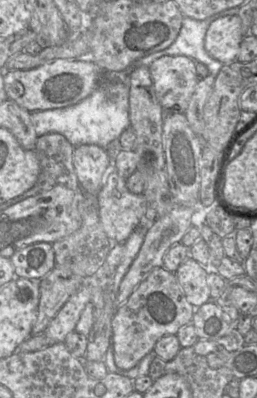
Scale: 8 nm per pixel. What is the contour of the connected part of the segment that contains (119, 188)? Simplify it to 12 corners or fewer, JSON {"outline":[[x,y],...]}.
{"outline":[[114,168],[96,198],[101,225],[124,243],[144,222],[145,197]]}

